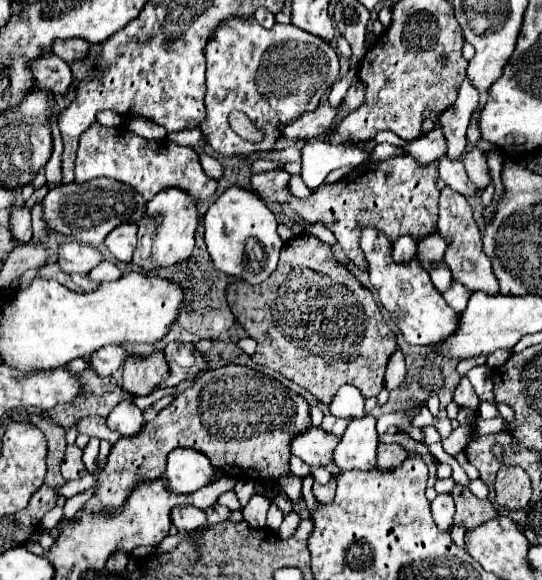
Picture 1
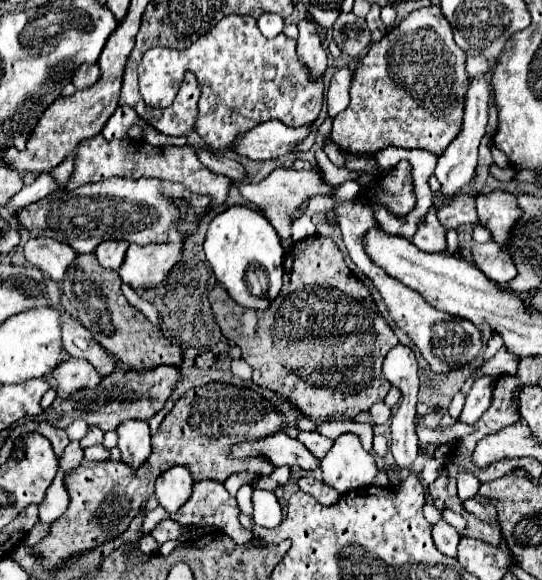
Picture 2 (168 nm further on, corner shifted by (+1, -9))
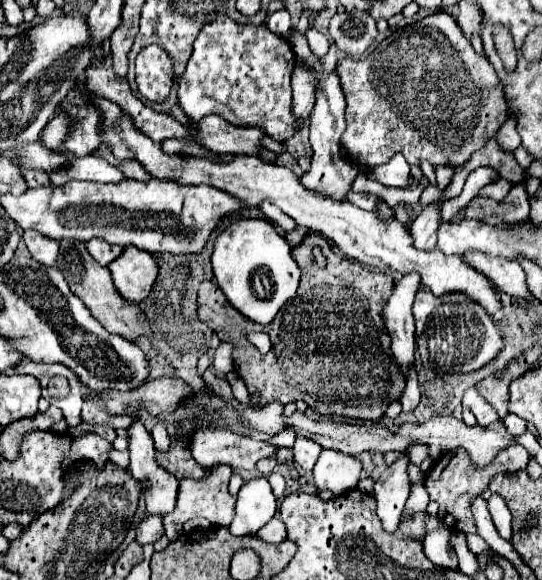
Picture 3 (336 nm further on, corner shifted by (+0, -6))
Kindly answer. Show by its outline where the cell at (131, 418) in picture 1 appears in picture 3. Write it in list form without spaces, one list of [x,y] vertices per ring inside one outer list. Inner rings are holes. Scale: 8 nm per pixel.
[[[141,421],[129,427],[129,471],[145,485],[143,497],[147,501],[147,513],[165,515],[175,509],[175,497],[179,495],[179,479],[167,469],[155,463],[155,447],[151,433]]]

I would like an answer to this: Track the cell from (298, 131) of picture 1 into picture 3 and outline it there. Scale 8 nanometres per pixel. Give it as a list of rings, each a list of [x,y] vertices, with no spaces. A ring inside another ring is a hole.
[[[209,115],[197,123],[199,143],[219,155],[259,155],[263,137],[261,129],[237,127],[217,115]]]

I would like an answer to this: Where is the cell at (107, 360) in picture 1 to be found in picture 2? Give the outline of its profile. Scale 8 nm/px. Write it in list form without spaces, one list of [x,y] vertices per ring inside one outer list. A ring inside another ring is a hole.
[[[68,358],[60,362],[48,376],[44,376],[50,388],[56,388],[56,398],[68,400],[70,394],[82,390],[82,388],[94,388],[100,382],[98,372],[94,372],[94,366],[88,364],[88,360]]]

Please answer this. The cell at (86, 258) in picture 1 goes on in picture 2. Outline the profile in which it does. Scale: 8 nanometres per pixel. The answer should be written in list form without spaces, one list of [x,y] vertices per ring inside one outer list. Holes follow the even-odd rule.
[[[32,238],[24,246],[24,254],[30,264],[38,266],[54,282],[60,282],[70,262],[74,262],[76,252],[58,240],[52,238]]]

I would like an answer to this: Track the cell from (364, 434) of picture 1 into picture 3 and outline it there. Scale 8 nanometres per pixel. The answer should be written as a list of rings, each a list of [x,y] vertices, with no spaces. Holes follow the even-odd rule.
[[[323,449],[317,465],[313,469],[315,487],[327,489],[333,495],[343,495],[349,489],[355,489],[363,471],[363,463],[353,457],[333,449]]]

